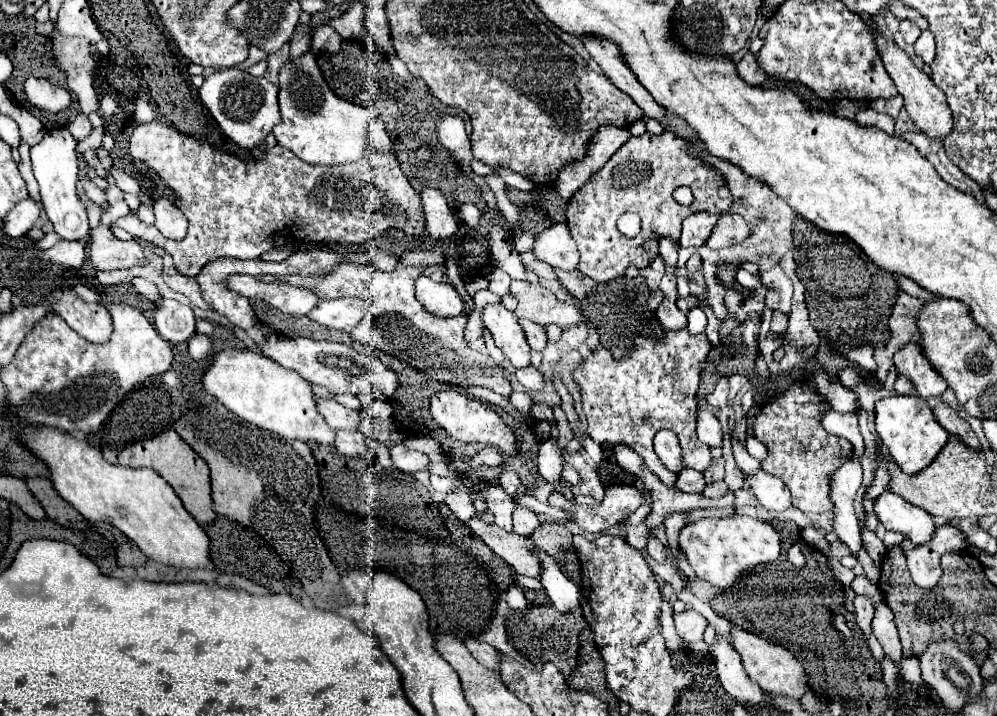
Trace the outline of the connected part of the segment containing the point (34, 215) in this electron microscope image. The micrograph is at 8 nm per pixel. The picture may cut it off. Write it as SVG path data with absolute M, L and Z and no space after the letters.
M32 198L22 200L20 204L16 204L16 208L12 208L12 212L4 218L4 228L2 232L10 238L20 238L24 236L34 222L38 220L38 212L42 210L40 204L36 204Z

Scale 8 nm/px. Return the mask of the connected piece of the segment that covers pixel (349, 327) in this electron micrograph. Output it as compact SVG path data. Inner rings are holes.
M338 298L338 300L322 300L308 316L326 328L352 332L360 320L366 316L368 304L362 298Z

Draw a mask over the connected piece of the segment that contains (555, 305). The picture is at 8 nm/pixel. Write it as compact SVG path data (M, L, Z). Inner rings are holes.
M512 280L510 294L518 300L516 316L528 318L540 326L550 322L558 324L560 328L578 326L584 318L572 304L558 302L556 296L540 284L530 284L524 280Z

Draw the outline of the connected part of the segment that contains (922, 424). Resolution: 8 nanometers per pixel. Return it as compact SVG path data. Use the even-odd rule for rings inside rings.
M890 396L876 404L876 430L888 446L890 456L906 474L924 470L948 442L948 432L936 422L932 408L920 396Z

